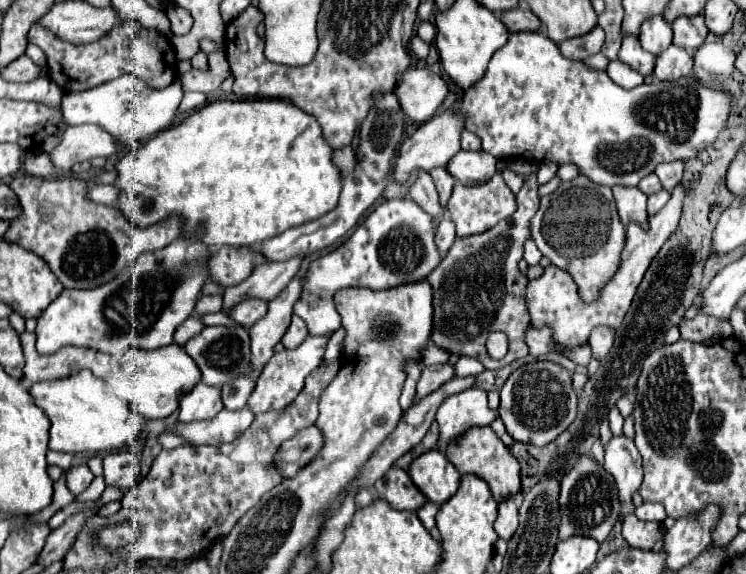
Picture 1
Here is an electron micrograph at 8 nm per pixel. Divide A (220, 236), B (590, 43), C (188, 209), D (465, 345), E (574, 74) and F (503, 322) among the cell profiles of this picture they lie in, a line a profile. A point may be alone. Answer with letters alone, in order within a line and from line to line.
A C
B
D F
E

